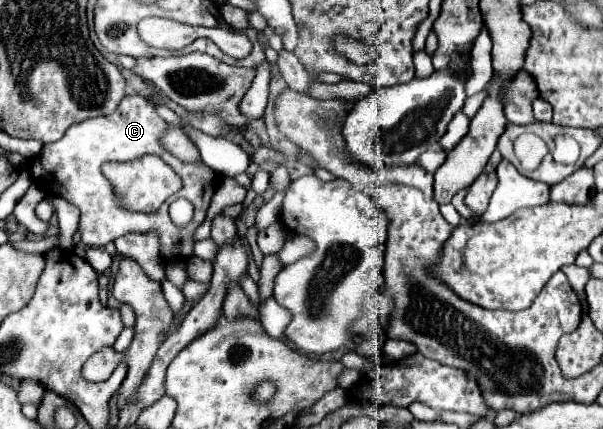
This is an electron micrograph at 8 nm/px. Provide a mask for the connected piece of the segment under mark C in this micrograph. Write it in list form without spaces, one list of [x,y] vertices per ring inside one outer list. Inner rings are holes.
[[[127,95],[121,99],[119,107],[111,115],[95,117],[95,119],[85,119],[81,123],[71,125],[65,135],[51,143],[43,145],[41,153],[33,160],[30,167],[31,177],[39,185],[39,181],[45,181],[47,193],[63,197],[69,203],[77,205],[81,212],[79,231],[81,241],[91,247],[103,247],[109,241],[115,241],[117,237],[125,233],[157,233],[159,243],[161,243],[161,257],[165,261],[177,261],[177,259],[188,259],[193,256],[193,245],[195,244],[195,229],[203,223],[207,207],[211,203],[211,197],[215,193],[215,173],[205,165],[193,165],[193,163],[183,163],[171,153],[167,153],[159,145],[159,137],[165,131],[167,123],[159,117],[153,101],[143,95]],[[144,155],[159,155],[183,181],[183,187],[179,193],[171,195],[157,213],[145,215],[145,213],[129,213],[123,211],[113,195],[111,183],[101,175],[101,165],[105,161],[127,162],[131,159]],[[185,197],[193,203],[195,207],[195,217],[187,227],[175,227],[169,219],[169,205]]]

